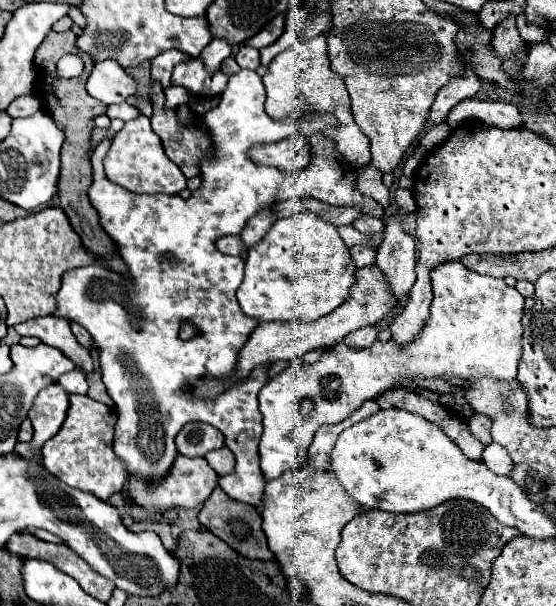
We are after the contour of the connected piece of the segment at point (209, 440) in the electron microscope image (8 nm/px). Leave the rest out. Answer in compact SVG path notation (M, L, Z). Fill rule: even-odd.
M186 423L176 437L176 447L180 455L204 457L212 449L224 447L222 433L208 423Z

